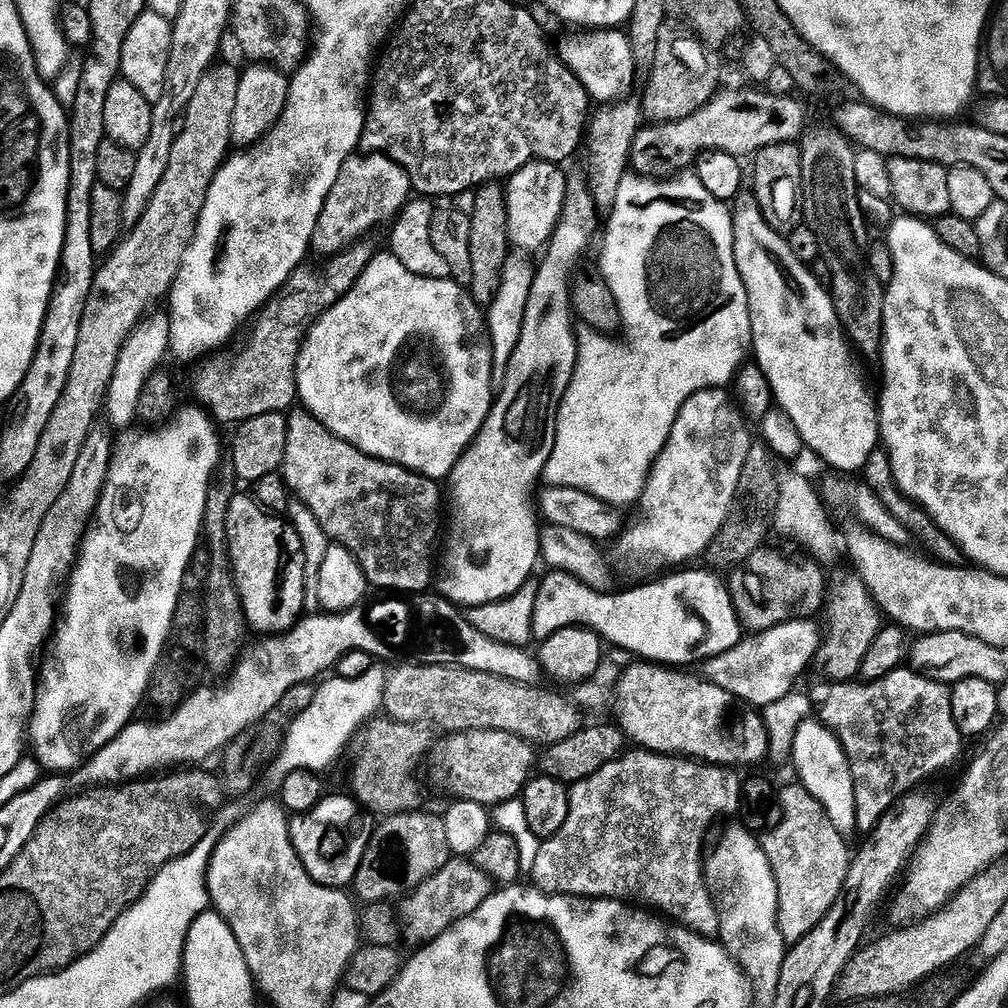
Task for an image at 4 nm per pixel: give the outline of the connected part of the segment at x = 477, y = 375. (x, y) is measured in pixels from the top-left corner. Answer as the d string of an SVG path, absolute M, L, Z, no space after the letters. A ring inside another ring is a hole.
M376 254L365 266L364 272L358 276L356 284L341 295L336 303L321 316L324 317L321 320L317 319L308 329L308 335L304 337L304 343L300 346L300 357L296 363L296 391L303 407L316 419L321 420L335 436L342 438L347 444L353 444L358 451L365 452L368 456L376 456L380 460L386 460L389 464L409 468L411 472L418 472L430 480L443 481L443 476L445 479L451 473L468 445L476 439L476 435L480 432L480 427L484 425L484 419L488 417L488 412L494 403L492 337L488 335L485 309L476 303L471 291L465 285L458 284L451 278L435 280L434 278L422 278L418 274L410 274L410 270L406 270L406 266L402 266L402 262L398 262L396 256ZM390 338L396 338L396 341L389 346L388 353L383 356L382 348L387 346ZM425 406L436 406L436 413L431 416Z

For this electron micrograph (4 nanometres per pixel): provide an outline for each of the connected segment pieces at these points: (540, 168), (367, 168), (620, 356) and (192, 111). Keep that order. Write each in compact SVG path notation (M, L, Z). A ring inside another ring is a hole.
M531 160L513 176L507 177L506 193L508 201L508 238L513 249L543 249L552 238L553 231L561 227L568 203L569 177L558 164L545 160Z
M383 154L349 156L323 202L330 212L328 220L332 220L332 248L336 244L340 253L345 252L361 243L367 237L364 235L379 224L395 221L412 195L410 178L390 157Z
M641 174L619 177L617 184L620 185L616 188L616 201L612 204L612 217L609 218L608 229L604 232L604 253L600 256L598 272L608 284L608 288L616 300L617 310L620 312L620 324L628 331L628 344L619 344L618 341L611 340L611 335L587 326L581 327L575 333L576 367L572 369L572 380L568 384L568 389L564 391L558 404L558 411L554 416L554 439L551 441L549 460L543 470L543 479L548 480L547 483L551 487L577 488L615 506L625 506L624 504L630 500L632 502L639 501L640 497L644 495L644 485L648 483L652 465L656 463L656 459L660 457L660 451L668 443L676 415L680 413L680 407L695 392L731 385L742 363L740 348L747 349L749 347L752 339L752 323L748 309L748 295L736 269L736 259L732 257L732 217L729 209L721 201L714 199L710 190L706 190L706 186L702 186L702 182L696 179L695 175L684 175L688 176L682 177L681 180L649 178ZM660 240L672 240L672 248L684 248L684 252L680 252L680 256L676 256L676 252L672 252L672 260L644 260L646 252L652 252L652 248L656 248L656 244L660 244Z
M219 64L196 81L196 88L182 113L184 125L175 133L168 165L157 189L144 212L139 213L137 220L140 221L133 226L132 233L130 228L105 259L104 282L99 284L98 292L123 307L137 303L147 307L151 298L161 299L168 294L212 180L226 159L224 150L230 146L232 114L242 72L232 64Z

